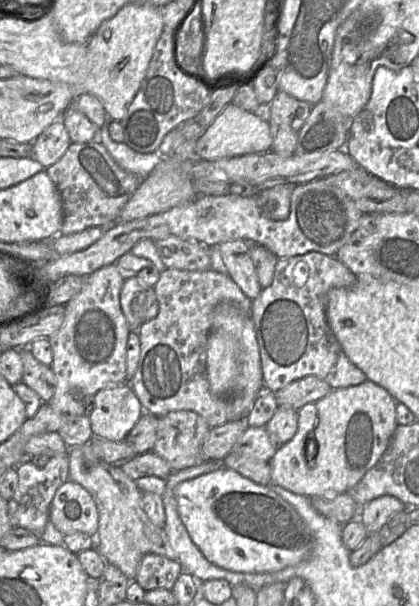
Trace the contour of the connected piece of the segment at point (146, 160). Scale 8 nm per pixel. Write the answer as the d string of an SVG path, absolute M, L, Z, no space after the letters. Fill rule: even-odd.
M106 113L106 122L101 128L98 128L97 134L92 141L102 143L121 168L146 178L160 163L162 156L158 152L140 153L124 142L117 143L112 140L108 131L110 121Z

